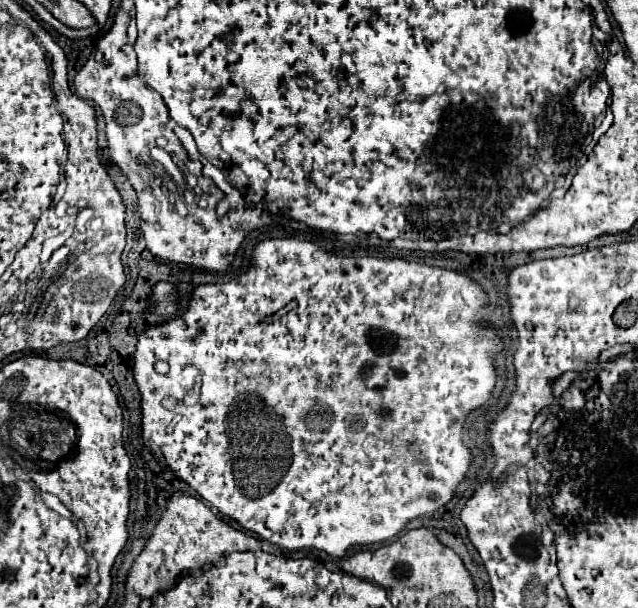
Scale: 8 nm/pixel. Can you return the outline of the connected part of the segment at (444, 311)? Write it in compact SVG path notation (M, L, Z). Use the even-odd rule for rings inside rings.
M294 238L264 240L254 248L252 268L246 274L224 284L202 284L194 288L192 302L184 312L166 324L144 330L138 336L134 378L142 394L144 444L158 462L162 454L162 464L188 482L206 502L270 544L288 550L310 546L332 556L342 556L352 544L369 546L379 543L379 548L388 546L400 538L398 535L402 531L405 534L408 530L422 527L416 524L418 518L438 518L440 512L456 506L454 499L458 482L466 476L472 462L470 450L460 438L460 430L466 414L490 398L496 382L494 354L502 350L498 334L482 326L486 312L480 308L486 306L486 302L486 294L476 282L446 268L404 260L340 258L318 250L310 242ZM158 362L166 362L168 370L158 372ZM412 456L418 464L412 464Z

